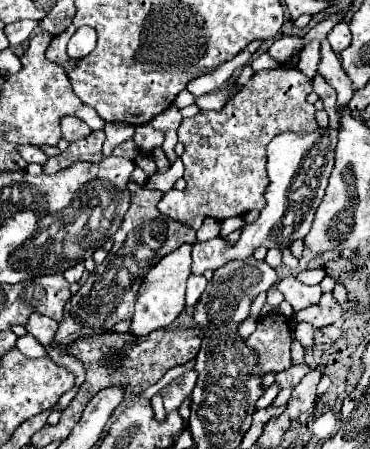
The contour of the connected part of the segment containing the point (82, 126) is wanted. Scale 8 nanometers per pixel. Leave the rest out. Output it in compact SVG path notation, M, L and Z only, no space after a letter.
M63 116L59 120L59 124L61 124L61 134L67 142L75 142L75 140L87 138L87 134L91 134L91 128L75 116Z

